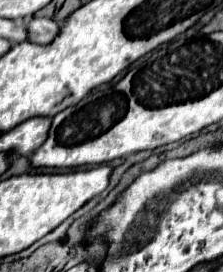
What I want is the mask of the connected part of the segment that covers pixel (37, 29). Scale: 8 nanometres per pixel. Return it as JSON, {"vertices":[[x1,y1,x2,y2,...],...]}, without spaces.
{"vertices":[[33,17,27,23,27,33,29,33,31,43,49,43,57,35,57,31,59,31,59,25,53,19]]}

